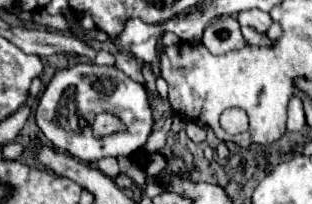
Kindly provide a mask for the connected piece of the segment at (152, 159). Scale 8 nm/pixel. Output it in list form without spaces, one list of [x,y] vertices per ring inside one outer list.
[[[161,154],[149,156],[149,164],[147,164],[147,168],[145,168],[147,174],[159,174],[163,168],[165,168],[165,160],[163,160]]]

